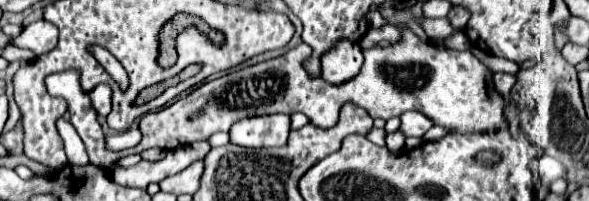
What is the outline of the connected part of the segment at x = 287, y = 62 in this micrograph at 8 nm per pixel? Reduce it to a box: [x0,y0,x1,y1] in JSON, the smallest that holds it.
[45,26,509,168]

